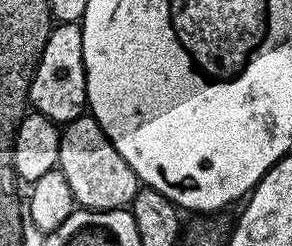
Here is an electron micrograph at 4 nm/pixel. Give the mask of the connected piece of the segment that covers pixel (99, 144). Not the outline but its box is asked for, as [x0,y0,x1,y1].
[58,114,138,212]

